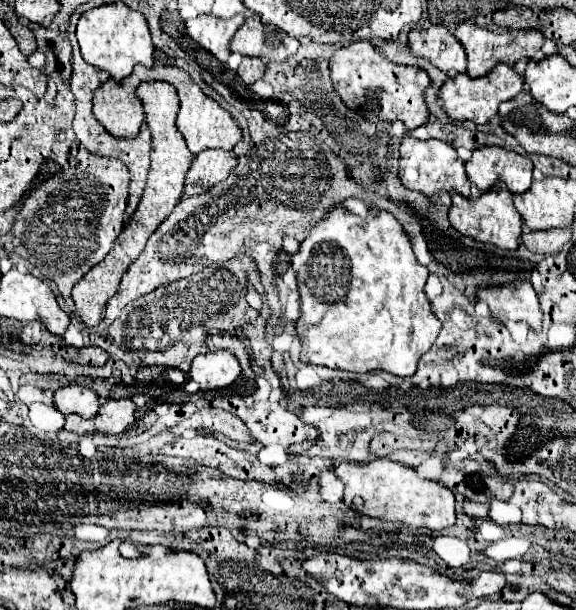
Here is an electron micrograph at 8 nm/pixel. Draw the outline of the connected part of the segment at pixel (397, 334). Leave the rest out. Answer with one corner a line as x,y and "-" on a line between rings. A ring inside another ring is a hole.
336,207
300,243
300,249
294,253
290,265
292,265
292,269
296,273
298,293
300,293
300,317
296,321
296,335
300,339
300,361
302,363
312,363
312,365
328,367
328,369
342,369
342,371
352,371
352,373
386,371
386,373
392,373
392,375
398,375
398,377
412,377
416,373
418,359
432,347
432,343
436,341
436,337
440,333
440,321
438,321
438,317
434,317
434,313
430,309
430,303
428,303
428,299
424,295
424,287
426,285
426,279
428,279
428,269
416,261
416,255
414,255
414,251
410,247
410,239
404,233
402,225
394,219
392,213
380,211
380,209
372,209
368,213
368,217
358,217
358,215
352,215
352,213
344,211
344,209
340,211
-
434,319
436,319
436,331
430,331

